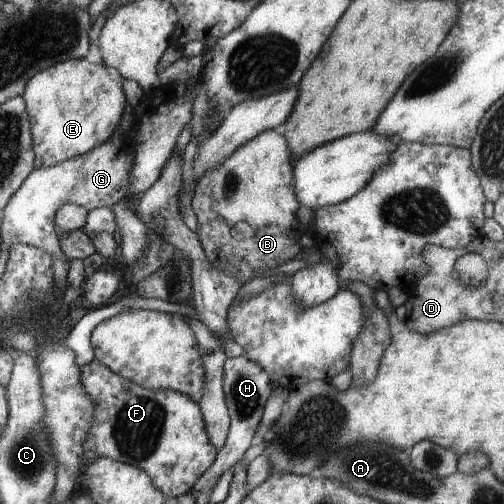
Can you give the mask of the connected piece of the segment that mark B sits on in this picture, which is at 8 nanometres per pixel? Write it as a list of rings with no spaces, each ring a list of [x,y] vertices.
[[[272,129],[264,131],[259,134],[258,137],[254,137],[251,141],[248,141],[246,145],[242,145],[236,152],[228,157],[222,165],[216,169],[209,169],[201,176],[201,179],[196,182],[194,196],[191,200],[192,212],[196,214],[198,218],[198,229],[195,232],[200,240],[200,244],[205,252],[208,262],[214,267],[220,270],[227,270],[230,274],[233,274],[242,284],[248,281],[254,280],[256,277],[264,277],[269,271],[273,271],[279,264],[284,264],[293,260],[296,255],[303,250],[300,246],[300,238],[304,235],[298,230],[300,225],[298,220],[298,208],[301,204],[295,194],[295,176],[292,176],[292,162],[290,162],[290,147],[287,145],[287,139],[280,129]]]

